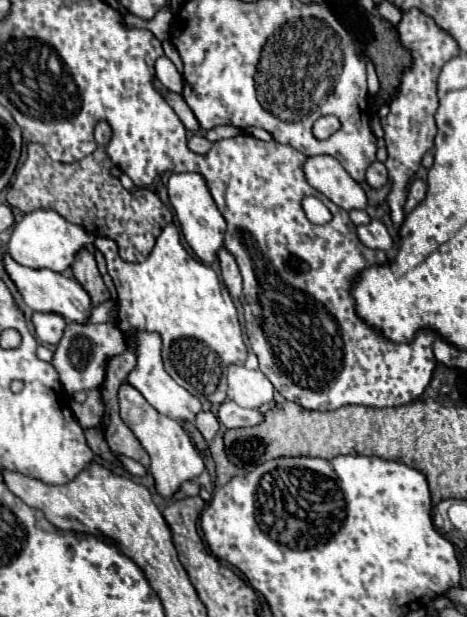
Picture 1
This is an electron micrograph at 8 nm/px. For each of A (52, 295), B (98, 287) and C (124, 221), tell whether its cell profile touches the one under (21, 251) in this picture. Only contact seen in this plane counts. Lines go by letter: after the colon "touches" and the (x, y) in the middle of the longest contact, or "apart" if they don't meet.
A: touches (33, 267)
B: touches (74, 258)
C: touches (63, 218)

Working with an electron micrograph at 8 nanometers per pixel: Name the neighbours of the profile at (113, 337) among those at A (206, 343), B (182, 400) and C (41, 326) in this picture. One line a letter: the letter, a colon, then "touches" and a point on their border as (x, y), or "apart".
A: touches (119, 327)
B: touches (125, 340)
C: touches (62, 334)

